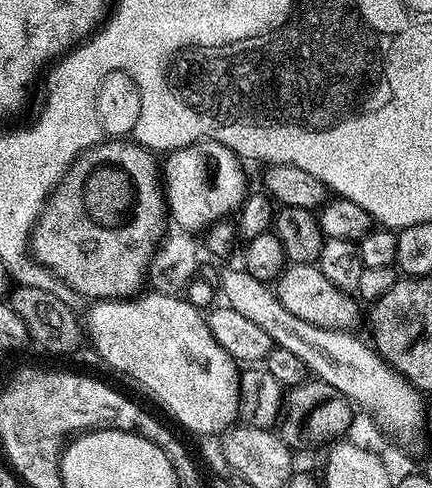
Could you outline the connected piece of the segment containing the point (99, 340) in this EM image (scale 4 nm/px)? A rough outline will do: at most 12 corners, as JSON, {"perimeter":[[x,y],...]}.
{"perimeter":[[92,304],[87,331],[187,430],[241,414],[241,371],[202,308]]}

